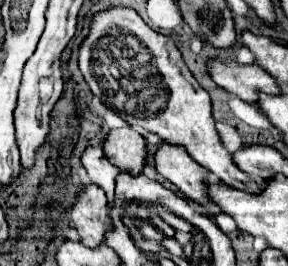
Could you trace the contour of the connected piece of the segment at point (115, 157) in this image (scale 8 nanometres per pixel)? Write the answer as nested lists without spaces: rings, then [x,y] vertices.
[[[130,126],[112,128],[102,142],[102,150],[104,150],[106,160],[110,160],[120,170],[128,170],[132,174],[138,174],[144,166],[146,142]]]

